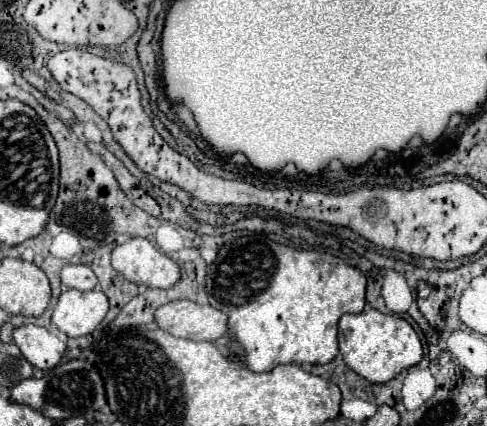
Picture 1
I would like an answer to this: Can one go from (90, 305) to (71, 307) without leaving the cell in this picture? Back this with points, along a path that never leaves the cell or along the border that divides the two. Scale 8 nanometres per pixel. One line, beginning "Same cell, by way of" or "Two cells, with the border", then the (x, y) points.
Same cell, by way of (79, 310)

